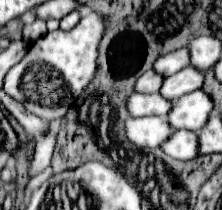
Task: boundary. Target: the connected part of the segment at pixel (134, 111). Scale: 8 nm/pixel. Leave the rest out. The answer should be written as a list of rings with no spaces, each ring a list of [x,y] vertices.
[[[134,94],[128,98],[130,116],[168,116],[172,108],[170,100],[160,94]]]

